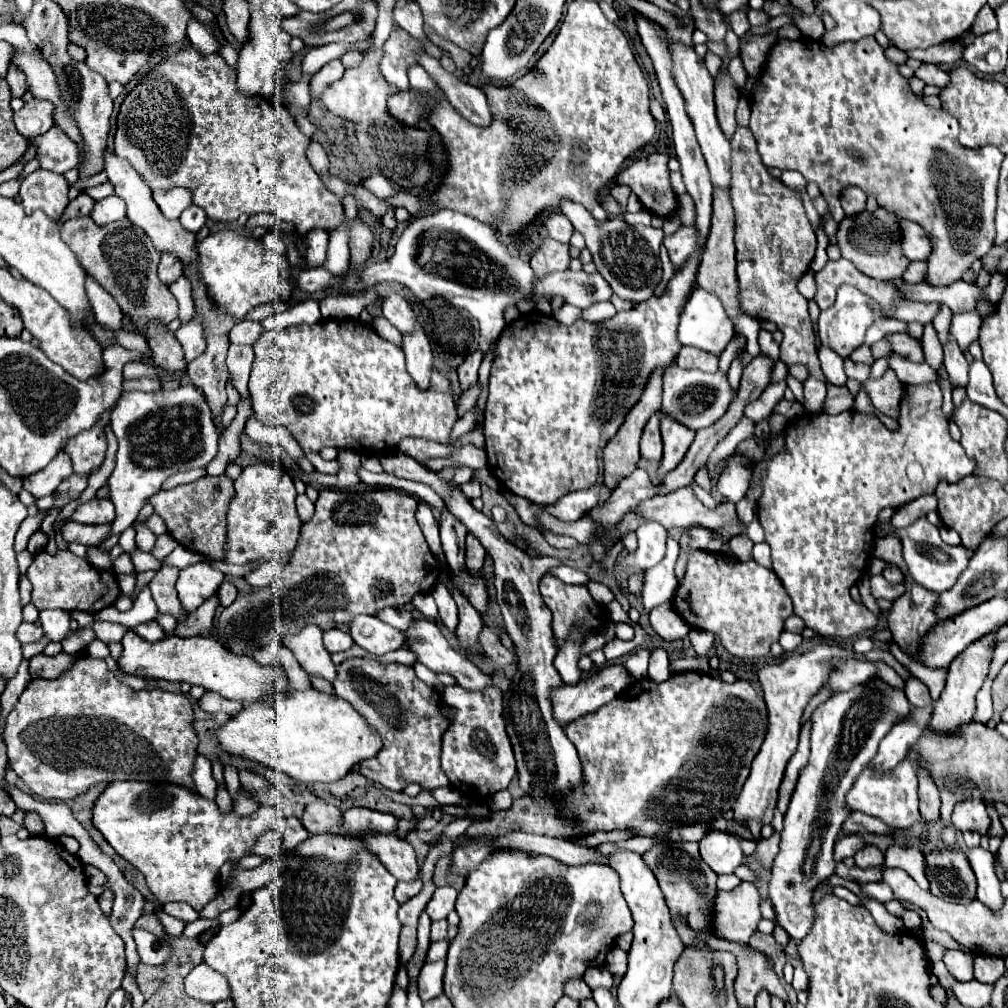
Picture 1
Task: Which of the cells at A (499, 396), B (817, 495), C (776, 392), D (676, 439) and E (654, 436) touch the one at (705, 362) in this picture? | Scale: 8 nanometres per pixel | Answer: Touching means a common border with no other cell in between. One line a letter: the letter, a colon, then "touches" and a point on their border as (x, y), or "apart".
A: touches (677, 354)
B: apart
C: apart
D: apart
E: apart

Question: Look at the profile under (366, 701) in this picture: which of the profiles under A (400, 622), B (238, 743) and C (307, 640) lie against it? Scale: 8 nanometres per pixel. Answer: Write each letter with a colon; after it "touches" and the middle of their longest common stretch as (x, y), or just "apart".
A: apart
B: touches (367, 721)
C: touches (335, 673)

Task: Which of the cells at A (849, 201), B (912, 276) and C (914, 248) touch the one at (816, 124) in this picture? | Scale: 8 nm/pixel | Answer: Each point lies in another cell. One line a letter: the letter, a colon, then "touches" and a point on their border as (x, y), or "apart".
A: touches (845, 188)
B: touches (926, 270)
C: touches (925, 231)

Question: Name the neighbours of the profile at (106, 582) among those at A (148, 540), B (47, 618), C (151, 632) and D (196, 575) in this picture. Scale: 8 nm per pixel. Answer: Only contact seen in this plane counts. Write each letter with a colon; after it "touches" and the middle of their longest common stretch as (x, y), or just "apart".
A: apart
B: touches (55, 609)
C: apart
D: apart

